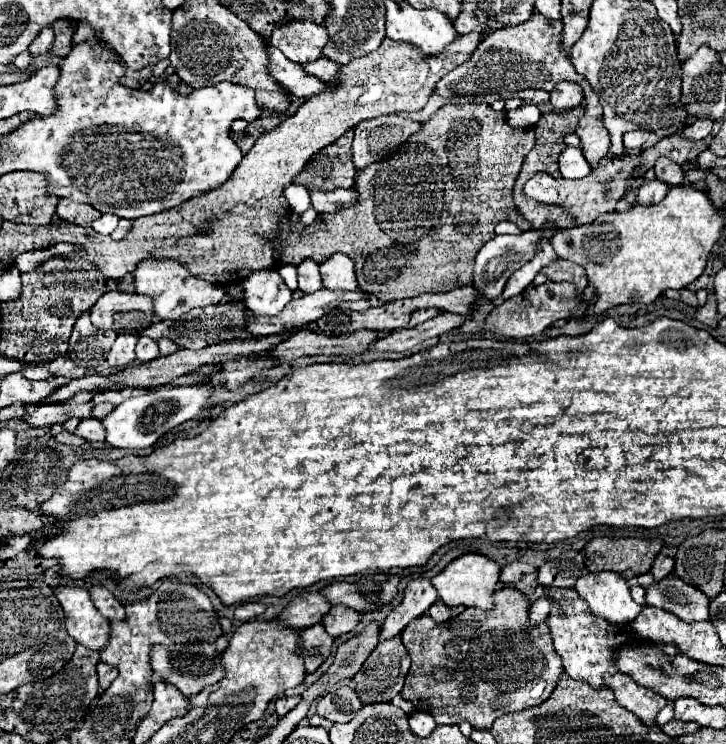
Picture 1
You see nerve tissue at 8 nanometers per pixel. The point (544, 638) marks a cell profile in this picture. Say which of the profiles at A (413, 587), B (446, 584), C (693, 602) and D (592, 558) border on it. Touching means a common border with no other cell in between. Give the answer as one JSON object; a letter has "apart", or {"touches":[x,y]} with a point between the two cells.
{"A":{"touches":[410,621]},"B":{"touches":[484,609]},"C":"apart","D":"apart"}

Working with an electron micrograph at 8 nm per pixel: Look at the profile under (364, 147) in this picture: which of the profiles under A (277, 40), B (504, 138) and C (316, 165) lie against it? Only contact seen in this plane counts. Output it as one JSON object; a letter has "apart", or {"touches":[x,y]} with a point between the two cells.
{"A":"apart","B":{"touches":[392,153]},"C":{"touches":[351,152]}}

